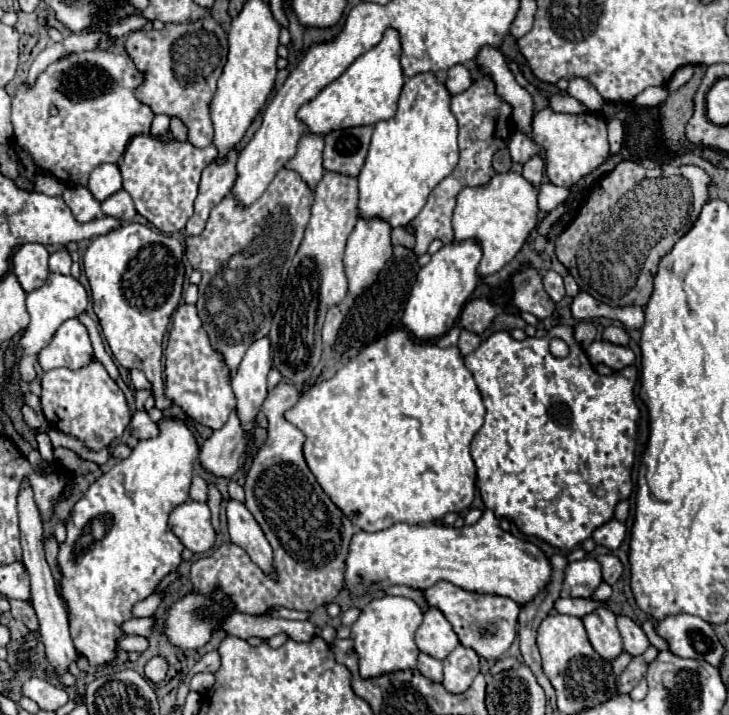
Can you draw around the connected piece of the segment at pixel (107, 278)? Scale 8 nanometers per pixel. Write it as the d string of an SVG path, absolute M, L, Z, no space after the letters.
M125 224L125 226L109 232L107 236L93 238L91 244L87 246L85 256L83 256L83 264L85 264L85 274L87 274L89 286L91 286L93 310L99 318L105 340L111 348L115 360L123 368L143 370L147 380L151 382L155 408L159 408L161 412L169 410L173 406L173 402L163 392L163 382L161 382L163 348L161 348L161 342L163 342L163 334L167 330L167 324L171 320L171 314L177 308L177 304L181 302L183 274L185 274L183 272L183 246L179 244L179 240L175 240L167 234L161 234L161 232L153 232L151 228L147 228L143 224Z

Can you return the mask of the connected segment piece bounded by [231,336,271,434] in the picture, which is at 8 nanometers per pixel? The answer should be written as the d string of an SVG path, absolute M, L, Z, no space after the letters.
M263 336L249 346L231 382L237 398L237 414L247 434L251 434L255 416L267 398L269 370L271 370L271 340L269 336Z

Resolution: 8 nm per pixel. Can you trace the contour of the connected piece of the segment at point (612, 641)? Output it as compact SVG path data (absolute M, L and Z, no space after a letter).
M609 608L595 610L583 618L589 642L603 660L615 660L623 652L623 638L617 630L617 616Z

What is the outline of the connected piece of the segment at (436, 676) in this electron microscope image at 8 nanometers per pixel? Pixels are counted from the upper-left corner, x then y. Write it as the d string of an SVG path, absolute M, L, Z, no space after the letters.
M425 652L419 654L417 670L419 670L421 674L425 674L427 678L435 680L435 682L441 682L441 660L437 660L437 658L433 658L433 656L425 654Z

